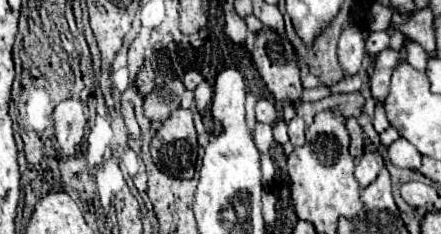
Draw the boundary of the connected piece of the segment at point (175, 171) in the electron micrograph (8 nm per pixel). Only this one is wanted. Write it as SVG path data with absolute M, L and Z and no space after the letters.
M177 108L151 140L155 166L169 178L193 178L197 162L197 134L191 110Z

